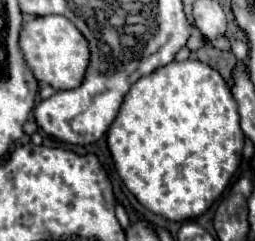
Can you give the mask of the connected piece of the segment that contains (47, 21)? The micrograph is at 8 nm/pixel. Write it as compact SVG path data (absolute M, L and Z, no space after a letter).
M44 16L30 20L20 34L20 48L36 80L50 84L56 90L78 88L82 84L88 68L88 40L84 40L82 32L68 18Z

